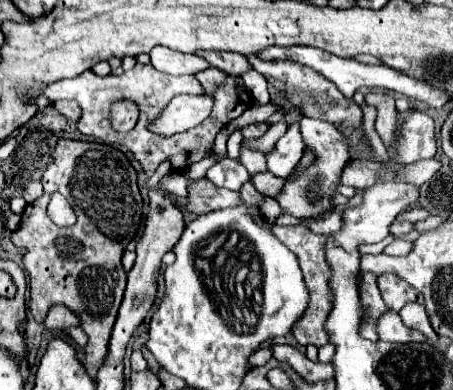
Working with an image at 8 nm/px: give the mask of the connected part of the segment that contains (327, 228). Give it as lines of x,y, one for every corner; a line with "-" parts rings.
326,216
308,224
308,228
316,234
334,234
342,226
342,216

